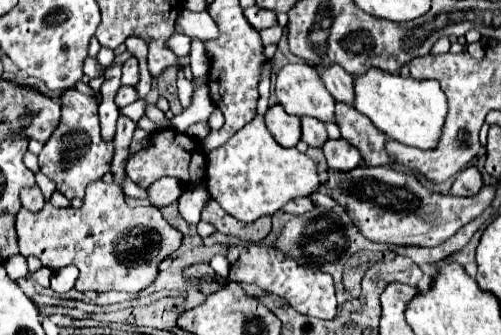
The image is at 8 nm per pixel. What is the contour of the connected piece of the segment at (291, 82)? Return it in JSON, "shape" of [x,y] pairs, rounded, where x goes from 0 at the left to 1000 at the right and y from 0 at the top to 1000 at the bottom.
{"shape":[[[613,191],[565,197],[549,227],[549,281],[577,340],[665,364],[669,299],[645,257],[633,215]]]}

